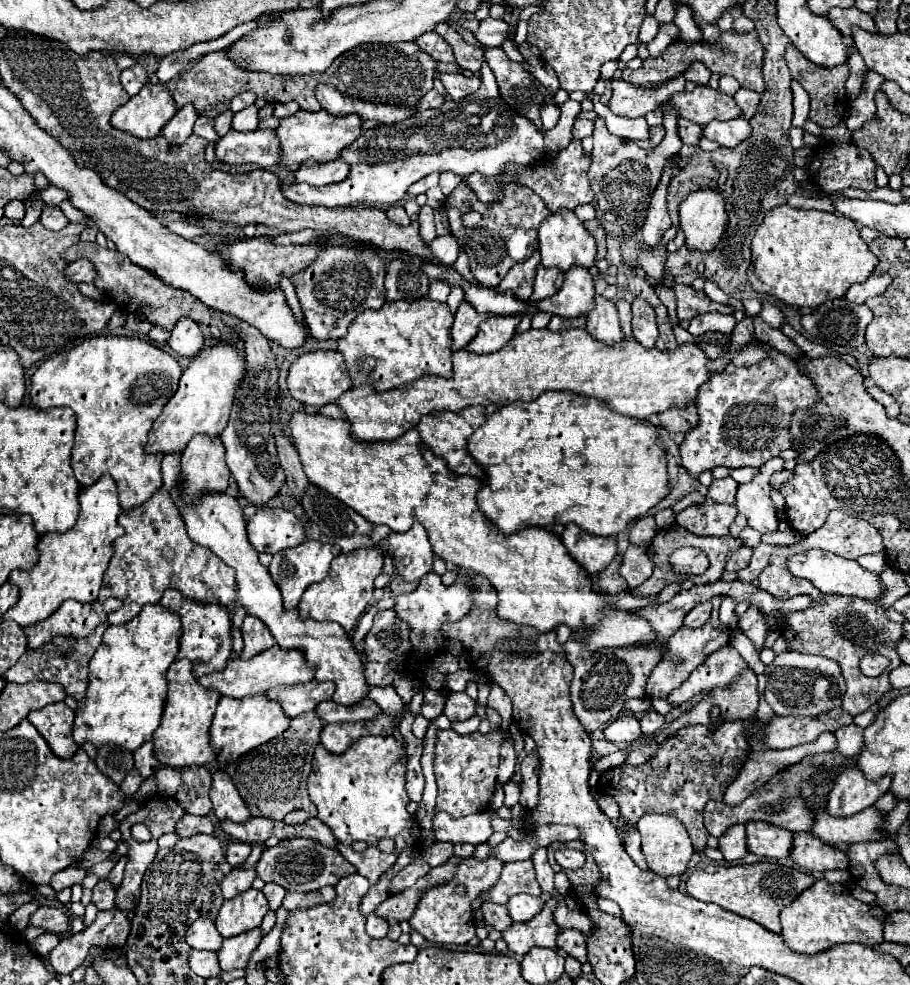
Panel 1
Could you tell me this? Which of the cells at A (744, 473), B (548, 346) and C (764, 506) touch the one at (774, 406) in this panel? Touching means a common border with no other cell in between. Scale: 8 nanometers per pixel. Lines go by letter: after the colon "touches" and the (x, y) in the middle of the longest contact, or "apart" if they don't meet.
A: touches (744, 466)
B: touches (710, 377)
C: touches (768, 460)

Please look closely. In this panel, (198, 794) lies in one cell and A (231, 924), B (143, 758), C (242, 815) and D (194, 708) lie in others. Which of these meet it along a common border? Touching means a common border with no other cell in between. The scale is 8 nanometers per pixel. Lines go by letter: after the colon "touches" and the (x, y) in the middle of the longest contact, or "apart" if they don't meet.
A: apart
B: apart
C: touches (210, 789)
D: touches (197, 765)

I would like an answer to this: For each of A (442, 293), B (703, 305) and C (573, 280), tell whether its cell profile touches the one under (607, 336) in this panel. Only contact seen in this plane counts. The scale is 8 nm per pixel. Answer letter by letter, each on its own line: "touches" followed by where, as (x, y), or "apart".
A: apart
B: apart
C: touches (593, 305)

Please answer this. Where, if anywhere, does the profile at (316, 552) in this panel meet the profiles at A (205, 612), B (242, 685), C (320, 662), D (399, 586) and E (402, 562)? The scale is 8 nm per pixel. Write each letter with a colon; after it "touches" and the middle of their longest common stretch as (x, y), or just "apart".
A: apart
B: apart
C: touches (279, 591)
D: apart
E: apart

